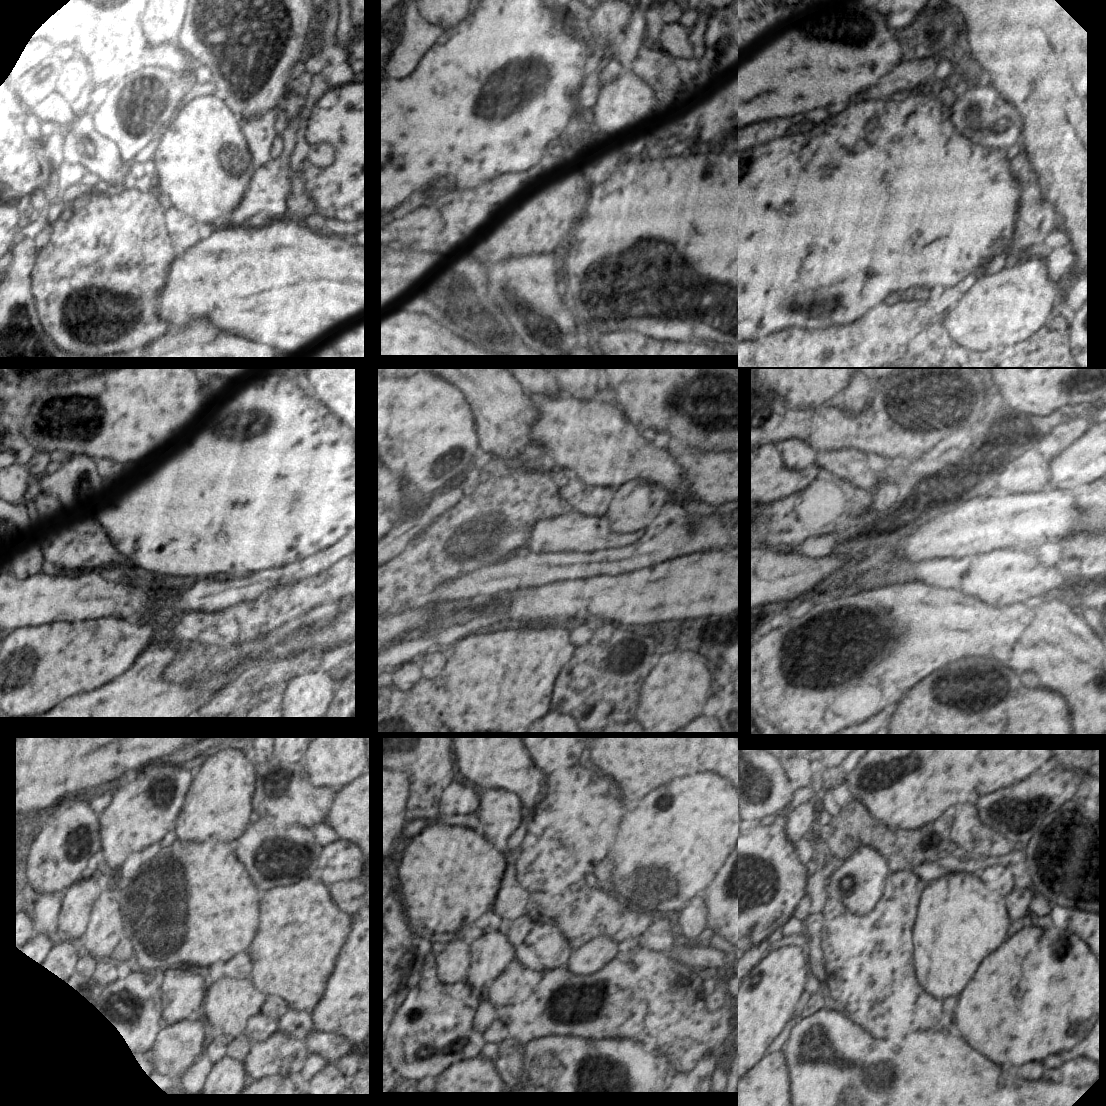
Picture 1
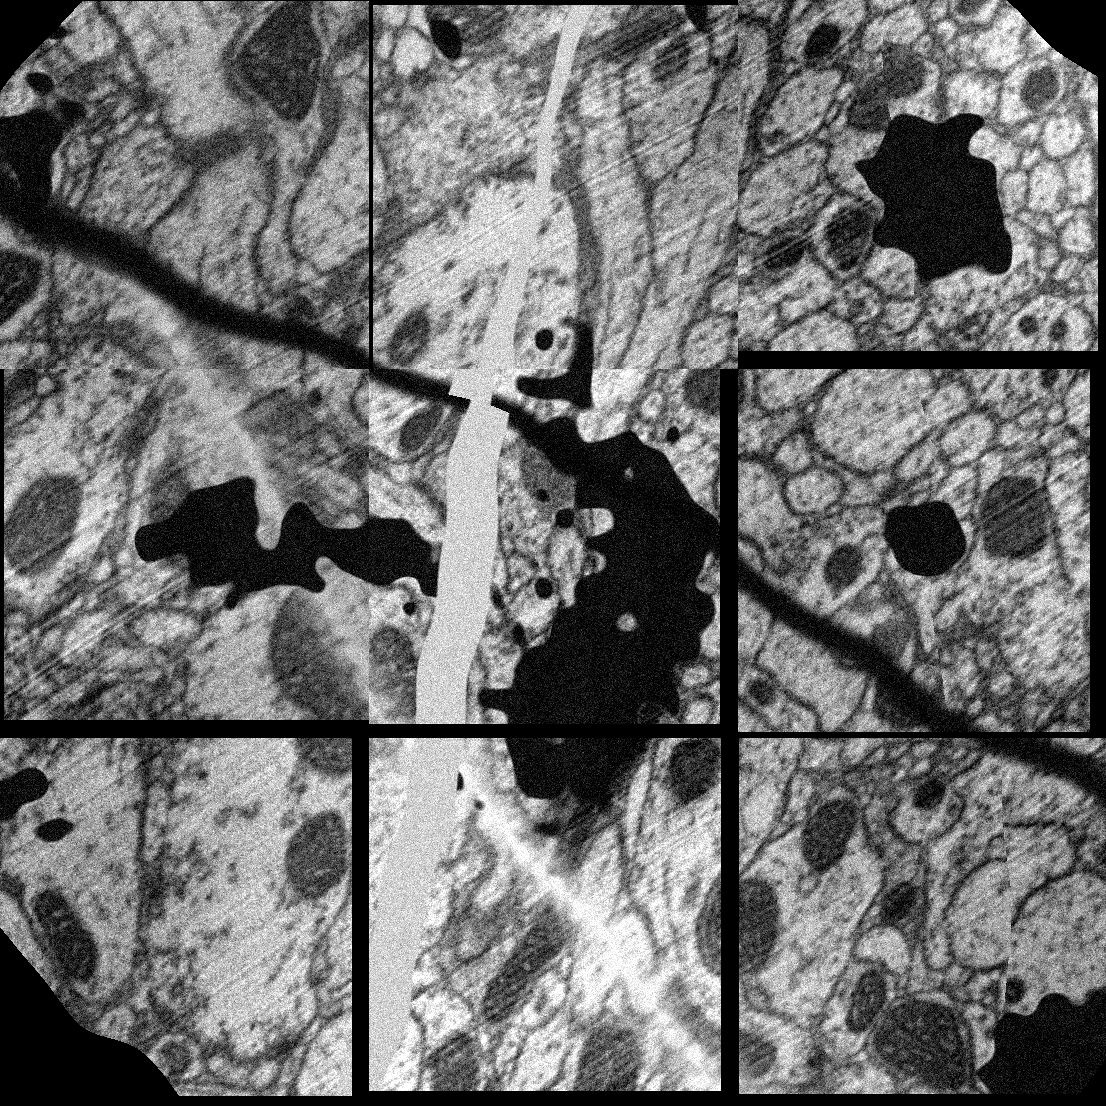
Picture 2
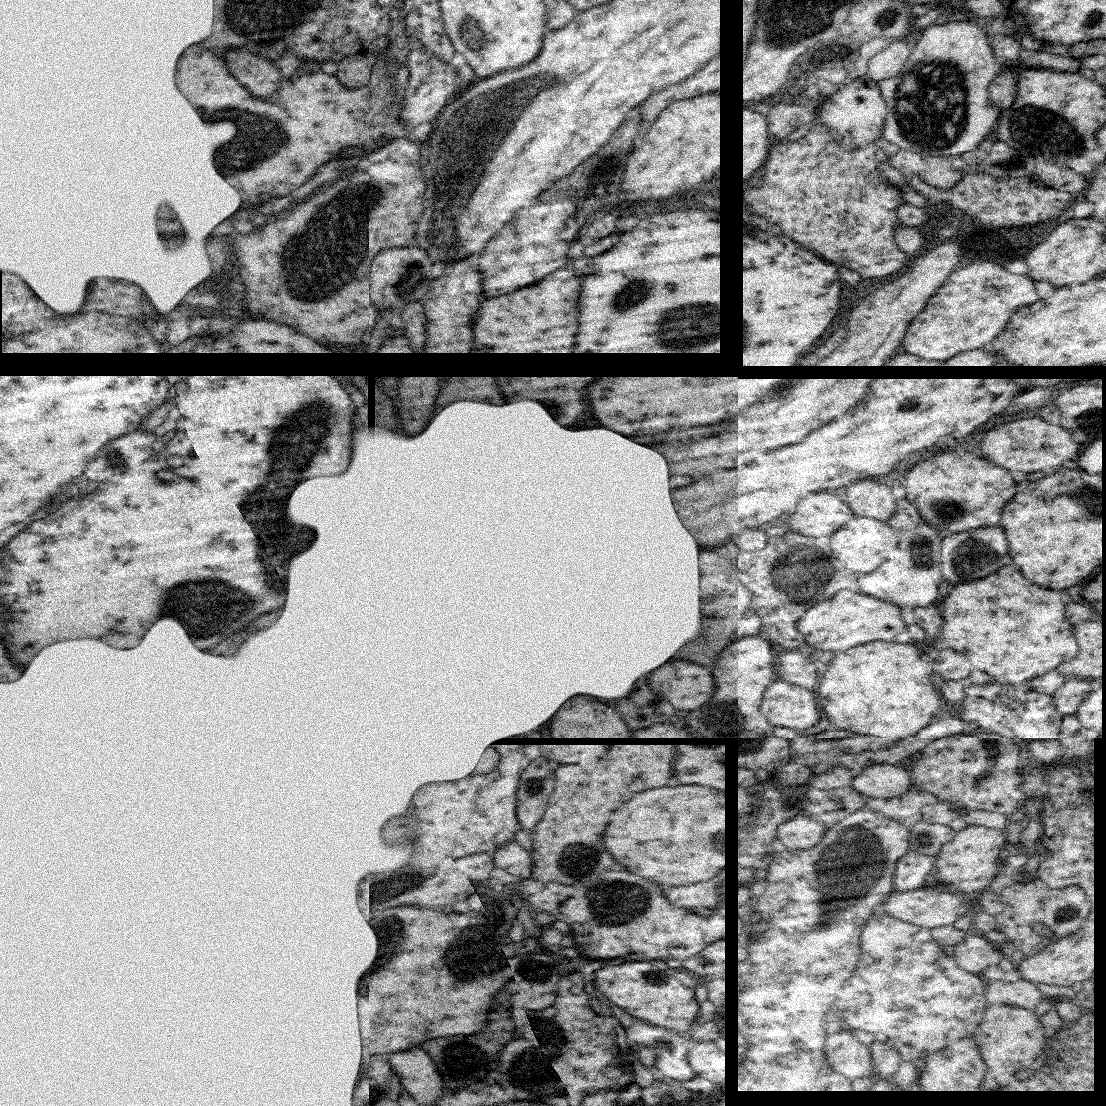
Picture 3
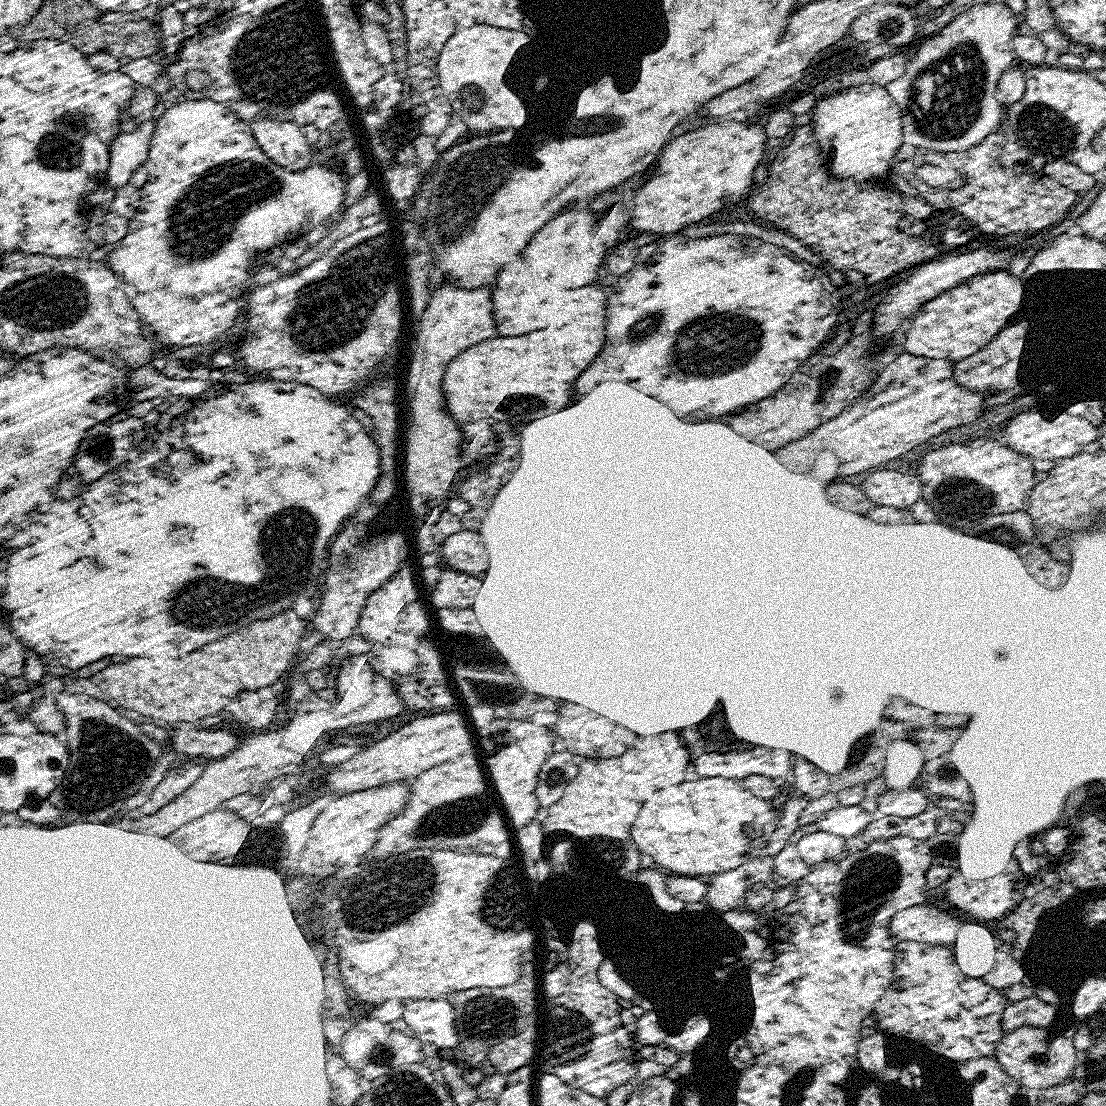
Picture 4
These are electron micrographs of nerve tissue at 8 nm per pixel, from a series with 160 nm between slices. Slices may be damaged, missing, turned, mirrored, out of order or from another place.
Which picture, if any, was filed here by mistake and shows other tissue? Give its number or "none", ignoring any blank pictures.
none

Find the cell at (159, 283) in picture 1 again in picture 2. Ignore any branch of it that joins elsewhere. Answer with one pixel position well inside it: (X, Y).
(135, 187)

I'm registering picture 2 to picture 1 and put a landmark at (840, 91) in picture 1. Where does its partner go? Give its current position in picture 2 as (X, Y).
(125, 921)

